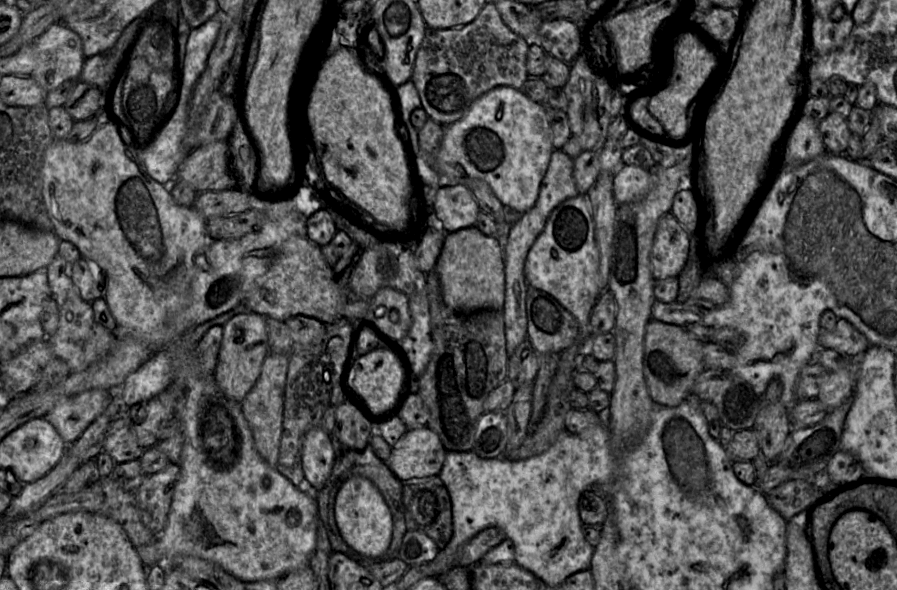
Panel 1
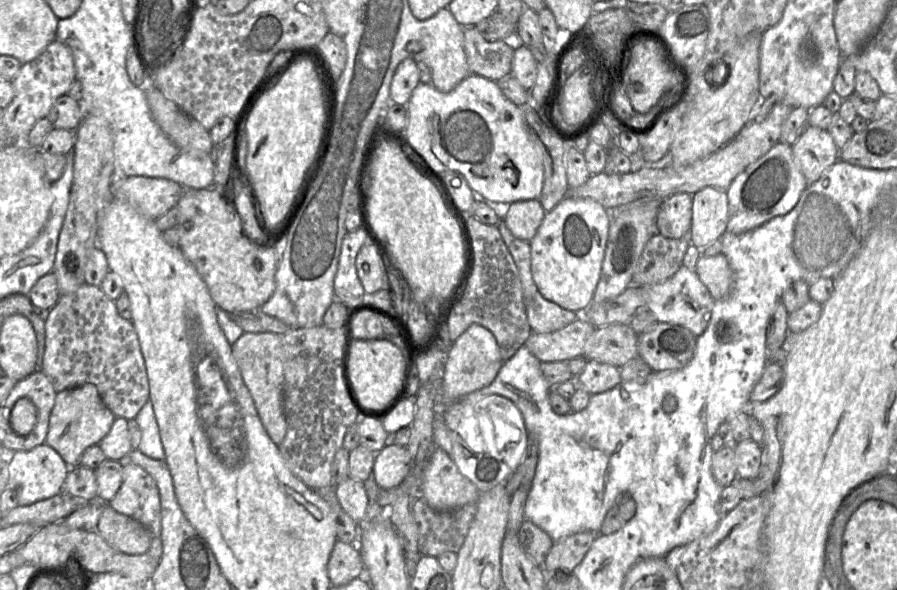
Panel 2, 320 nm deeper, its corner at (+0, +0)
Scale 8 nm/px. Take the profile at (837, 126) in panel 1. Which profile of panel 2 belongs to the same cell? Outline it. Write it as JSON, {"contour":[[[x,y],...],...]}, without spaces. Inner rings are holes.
{"contour":[[[808,126],[792,145],[794,160],[810,185],[839,160],[840,149],[828,130]]]}

